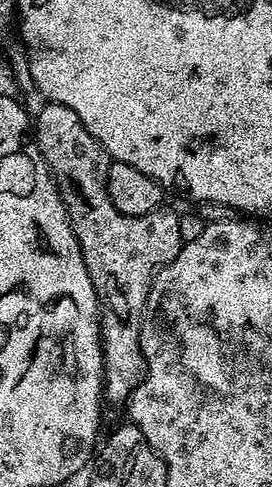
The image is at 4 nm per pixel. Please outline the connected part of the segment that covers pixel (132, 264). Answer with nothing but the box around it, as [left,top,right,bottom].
[35,104,183,406]

